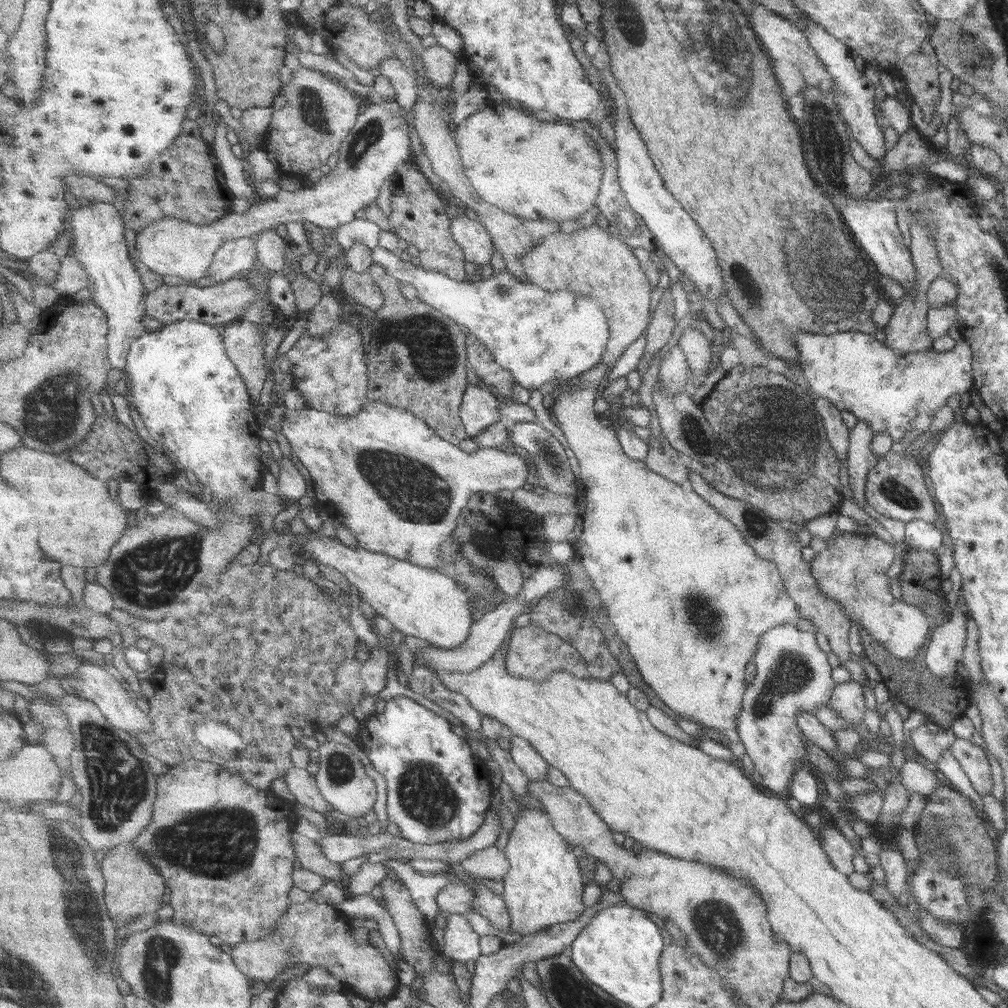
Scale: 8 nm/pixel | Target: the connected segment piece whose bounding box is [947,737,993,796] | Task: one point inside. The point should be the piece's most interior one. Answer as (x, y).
(972, 758)

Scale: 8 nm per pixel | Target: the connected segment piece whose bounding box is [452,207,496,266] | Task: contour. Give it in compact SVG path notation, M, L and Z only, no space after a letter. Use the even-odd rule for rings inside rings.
M458 207L452 227L458 243L464 247L468 261L482 266L492 262L496 246L489 229L482 222L470 220Z

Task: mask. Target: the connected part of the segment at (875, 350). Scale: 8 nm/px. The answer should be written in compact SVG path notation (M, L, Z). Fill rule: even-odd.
M856 329L828 336L798 332L796 347L800 351L800 357L795 368L802 372L801 379L811 393L830 400L840 411L852 412L858 421L864 420L866 424L870 424L874 435L888 432L894 445L900 444L906 438L918 412L934 416L942 406L946 406L950 396L967 392L973 385L972 350L963 337L948 351L926 349L915 353L907 352L903 356L888 347L884 341L878 341L872 335Z

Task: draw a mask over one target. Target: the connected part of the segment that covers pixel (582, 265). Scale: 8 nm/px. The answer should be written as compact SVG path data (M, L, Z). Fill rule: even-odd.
M598 224L580 227L573 233L555 232L542 237L536 247L530 249L522 264L530 281L547 291L574 289L604 304L610 317L612 339L601 365L613 369L618 359L642 334L649 334L649 328L656 312L652 312L654 284L646 274L636 248L610 230Z

